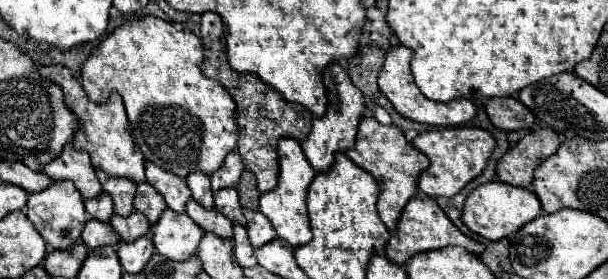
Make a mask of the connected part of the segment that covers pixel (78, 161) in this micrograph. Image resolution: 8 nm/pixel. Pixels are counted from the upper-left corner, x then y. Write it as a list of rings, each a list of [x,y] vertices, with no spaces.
[[[72,143],[62,149],[60,157],[44,165],[44,173],[52,181],[72,181],[84,199],[92,199],[102,193],[102,185],[88,153],[74,149]]]

